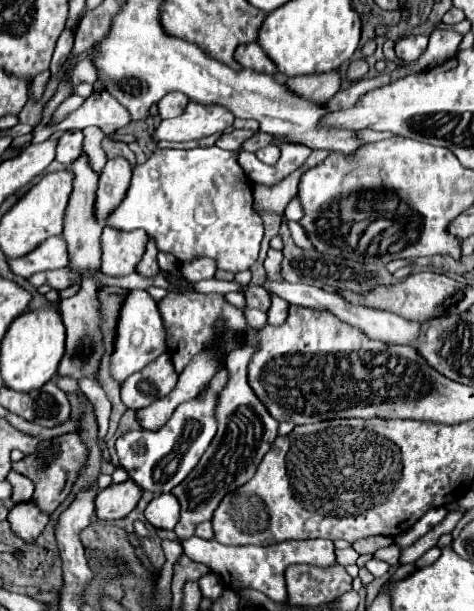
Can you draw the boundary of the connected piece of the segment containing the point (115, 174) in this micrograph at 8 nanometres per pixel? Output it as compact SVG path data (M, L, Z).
M114 158L106 162L104 170L98 176L98 202L94 202L94 206L98 206L100 224L106 222L106 214L110 214L110 210L116 210L118 202L122 202L122 198L126 196L126 190L130 186L130 176L132 168L128 160Z

